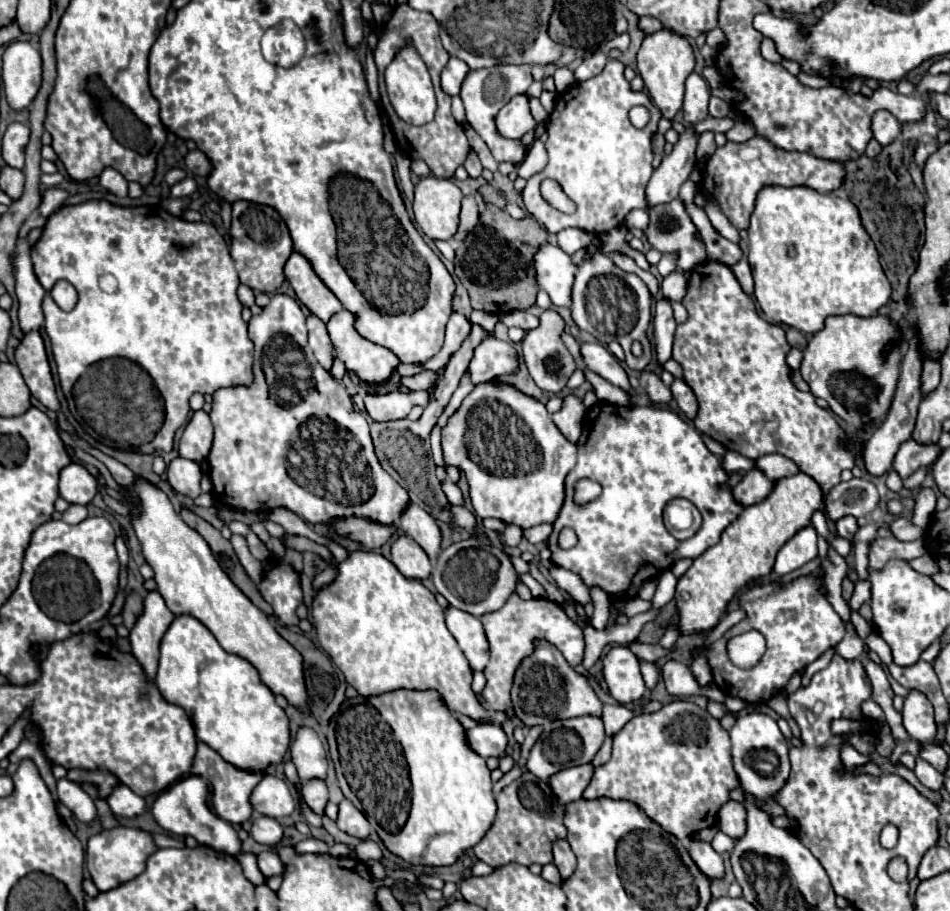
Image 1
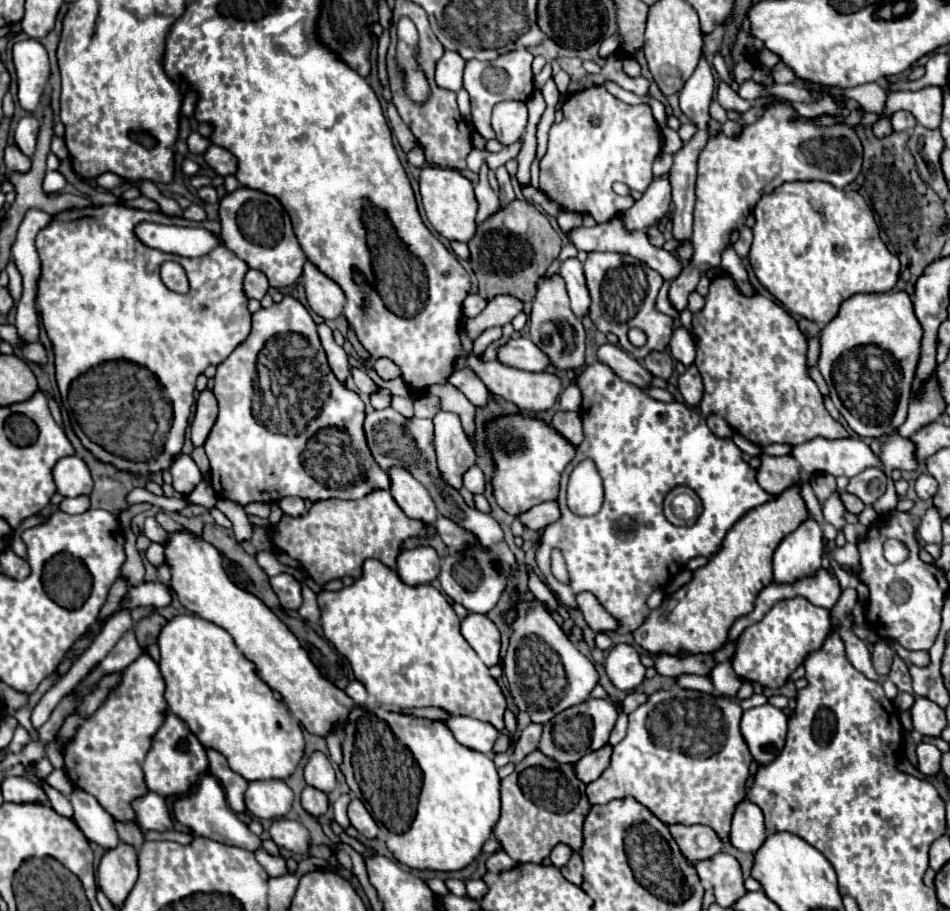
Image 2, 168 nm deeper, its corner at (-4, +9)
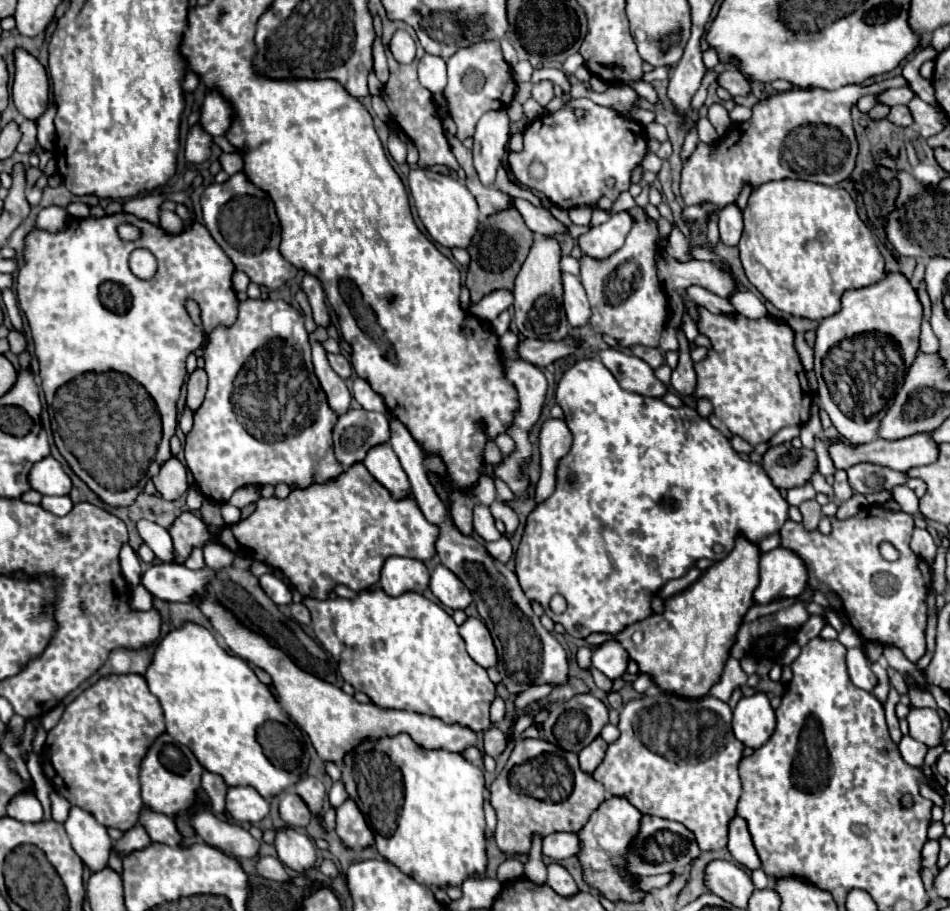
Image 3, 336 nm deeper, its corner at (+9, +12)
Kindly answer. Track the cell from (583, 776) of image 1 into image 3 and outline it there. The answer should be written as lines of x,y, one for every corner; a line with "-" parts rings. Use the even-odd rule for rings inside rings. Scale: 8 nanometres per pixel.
596,738
590,746
586,746
582,752
580,752
580,768
584,772
594,772
598,768
598,764
604,760
606,756
606,748
608,744
602,740
602,738

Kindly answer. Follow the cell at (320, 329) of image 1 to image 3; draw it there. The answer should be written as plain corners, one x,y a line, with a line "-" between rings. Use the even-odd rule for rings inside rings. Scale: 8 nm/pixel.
320,342
312,344
312,362
314,362
314,372
318,376
318,382
322,390
326,392
328,404
336,414
344,414
350,408
350,390
346,388
346,382
330,368
326,350
320,346

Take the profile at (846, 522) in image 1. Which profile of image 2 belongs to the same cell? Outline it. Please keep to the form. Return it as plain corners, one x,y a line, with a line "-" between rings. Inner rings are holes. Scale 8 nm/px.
841,493
841,499
843,499
843,505
845,505
845,509
847,509
849,513
853,513
853,515
859,515
859,513
865,509
863,501
861,501
861,499
857,499
855,495

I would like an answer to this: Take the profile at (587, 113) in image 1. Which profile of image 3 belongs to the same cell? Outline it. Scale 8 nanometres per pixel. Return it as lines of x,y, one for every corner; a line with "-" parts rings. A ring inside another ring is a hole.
580,98
580,100
570,100
570,108
558,110
554,114
544,114
544,116
532,120
530,126
524,130
524,148
520,152
512,152
512,150
508,152
508,168
518,184
522,184
530,190
542,192
558,208
570,210
574,206
592,206
598,202
600,196
608,196
610,200
616,200
620,192
628,190
630,174
642,162
646,150
648,150
648,146
644,140
644,132
636,122
616,114
610,108
594,104
588,98
-
574,108
582,108
584,118
576,118
-
532,162
544,164
544,168
546,168
544,178
536,180
530,176
528,168
-
610,178
614,180
614,188
608,188

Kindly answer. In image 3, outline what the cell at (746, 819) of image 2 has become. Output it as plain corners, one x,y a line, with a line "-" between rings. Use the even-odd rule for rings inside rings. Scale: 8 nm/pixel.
736,816
736,818
730,822
728,850
730,850
732,858
734,858
738,864
746,866
748,870
760,868
760,860
758,860
756,848
754,848
754,844
752,844
748,826
746,826
746,822
744,822
740,816

